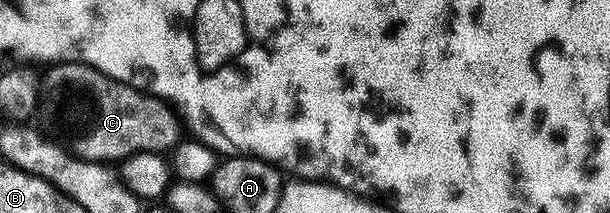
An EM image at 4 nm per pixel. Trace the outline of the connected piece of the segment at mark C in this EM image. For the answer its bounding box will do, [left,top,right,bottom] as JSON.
[41,63,185,165]

